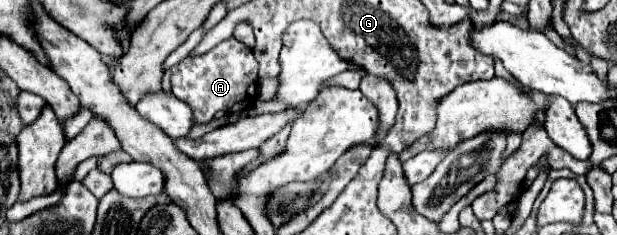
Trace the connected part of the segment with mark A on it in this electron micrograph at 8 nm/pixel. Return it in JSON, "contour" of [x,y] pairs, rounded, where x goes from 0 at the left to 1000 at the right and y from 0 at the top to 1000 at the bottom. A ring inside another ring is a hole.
{"contour":[[[371,162],[352,187],[329,238],[300,247],[277,289],[280,400],[306,443],[316,528],[335,528],[355,468],[387,477],[404,460],[417,417],[417,298],[420,272],[397,187]]]}

